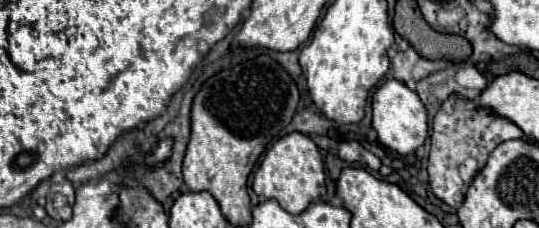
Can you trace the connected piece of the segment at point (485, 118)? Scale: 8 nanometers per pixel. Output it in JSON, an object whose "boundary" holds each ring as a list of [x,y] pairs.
{"boundary":[[[451,96],[445,100],[435,114],[433,134],[431,134],[431,154],[429,154],[429,184],[437,198],[447,202],[451,208],[459,208],[473,176],[485,166],[489,154],[501,142],[511,138],[523,138],[521,128],[509,120],[501,120],[485,110],[475,110],[475,106],[461,96]]]}

